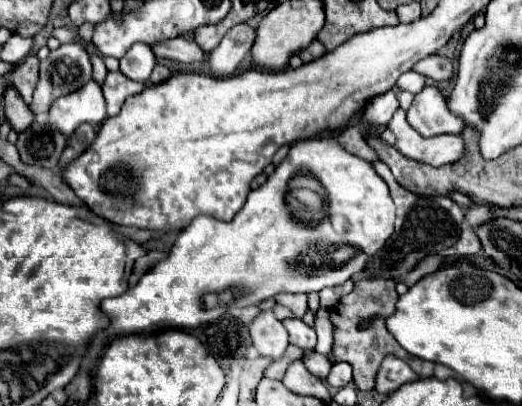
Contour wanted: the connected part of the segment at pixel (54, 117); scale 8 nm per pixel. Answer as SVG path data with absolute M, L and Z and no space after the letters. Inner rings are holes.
M96 81L86 83L70 95L58 97L48 111L48 121L66 137L70 137L82 123L90 123L98 129L106 117L102 87Z

